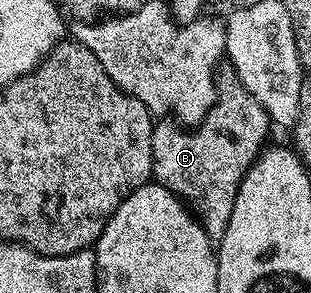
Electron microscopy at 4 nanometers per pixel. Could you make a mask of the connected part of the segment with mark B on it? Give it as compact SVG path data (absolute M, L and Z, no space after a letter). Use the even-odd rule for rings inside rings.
M228 72L218 75L215 107L198 126L180 128L171 120L160 122L153 132L154 181L186 203L212 243L217 244L225 236L229 216L233 216L241 180L268 145L267 133L273 130L271 117L243 87L238 74Z

